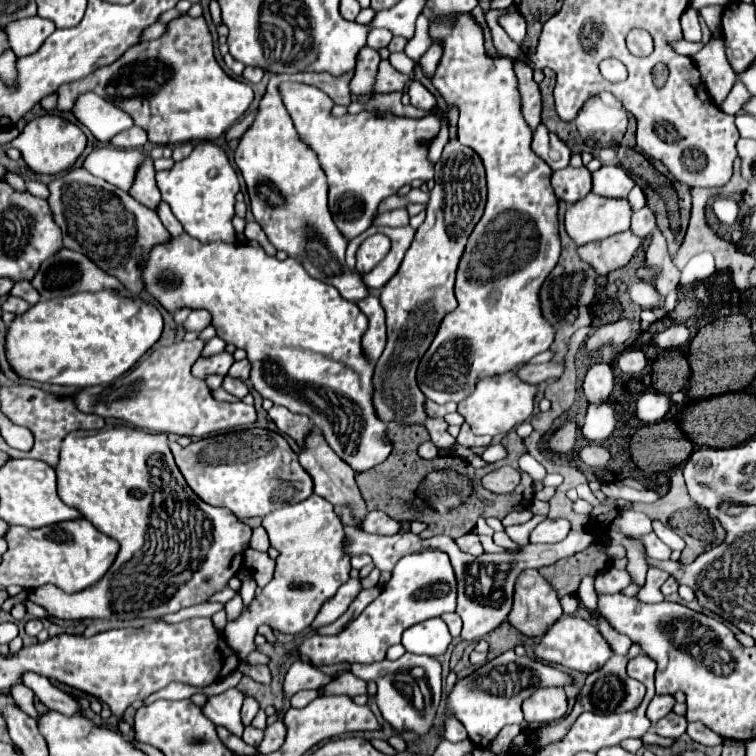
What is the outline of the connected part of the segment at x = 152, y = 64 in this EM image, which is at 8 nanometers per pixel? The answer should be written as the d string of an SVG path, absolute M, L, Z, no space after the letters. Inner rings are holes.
M189 14L169 22L167 32L159 40L143 40L141 44L129 48L125 56L115 60L109 66L99 68L97 72L85 76L83 80L75 80L69 84L61 84L57 88L57 110L69 112L73 102L83 92L97 92L99 96L111 100L121 110L133 116L135 124L143 128L153 144L179 144L189 140L215 140L219 138L239 116L251 106L253 90L249 84L237 82L229 78L215 60L213 54L213 38L203 18L191 18Z

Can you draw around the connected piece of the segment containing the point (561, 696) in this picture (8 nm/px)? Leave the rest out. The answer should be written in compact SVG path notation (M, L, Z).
M539 688L523 704L523 714L529 724L551 724L567 714L567 696L563 688Z

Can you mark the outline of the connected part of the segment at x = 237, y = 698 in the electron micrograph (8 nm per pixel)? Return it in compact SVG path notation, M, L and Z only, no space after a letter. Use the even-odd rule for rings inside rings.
M229 688L223 694L207 696L207 702L201 706L201 712L217 726L225 726L235 736L243 736L243 722L241 722L241 704L245 696L237 688Z

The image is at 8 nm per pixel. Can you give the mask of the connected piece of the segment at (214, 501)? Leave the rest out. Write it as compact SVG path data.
M247 428L207 436L187 448L171 442L175 462L191 490L211 506L229 508L239 520L265 516L285 504L295 504L313 494L313 480L299 464L287 440L267 428Z

